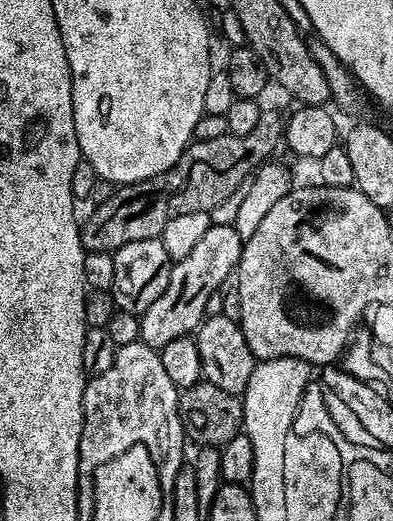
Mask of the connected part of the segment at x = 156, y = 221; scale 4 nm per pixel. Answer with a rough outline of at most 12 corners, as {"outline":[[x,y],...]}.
{"outline":[[284,113],[195,140],[169,170],[119,186],[81,224],[114,254],[214,213],[274,157]]}

